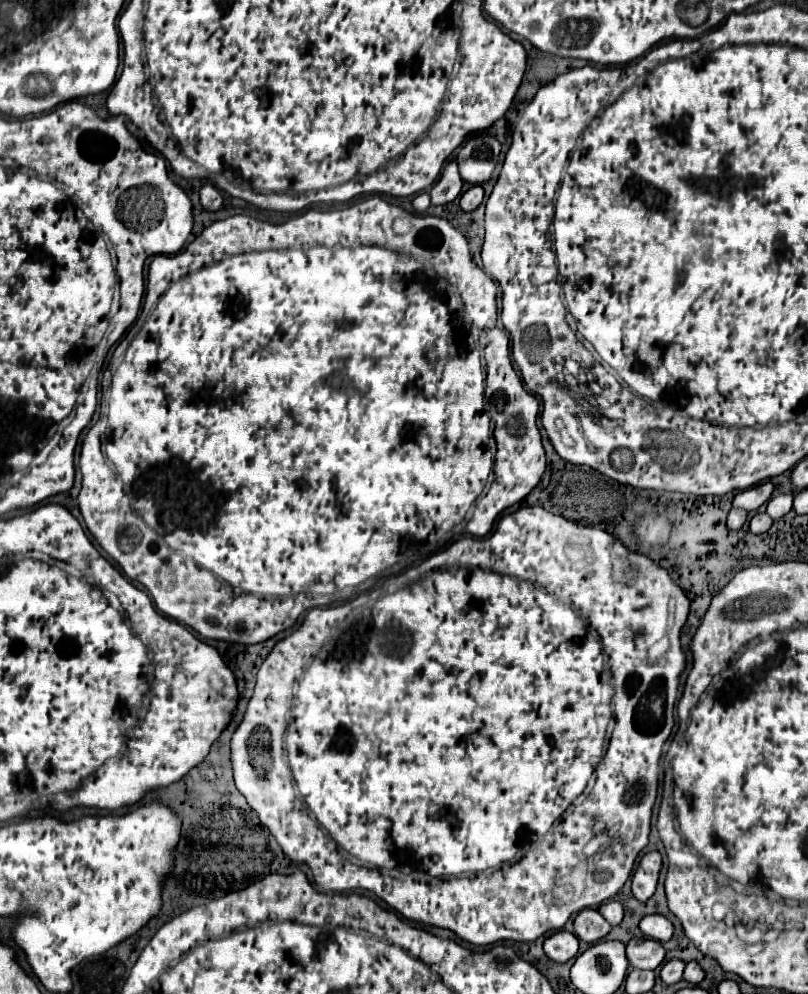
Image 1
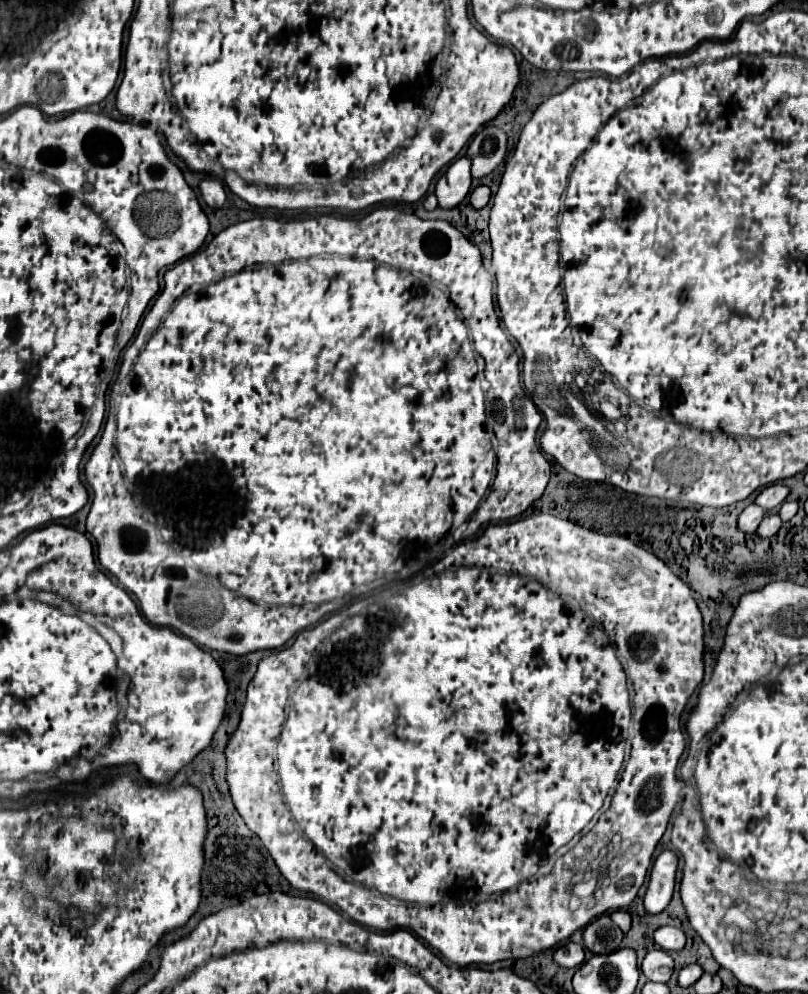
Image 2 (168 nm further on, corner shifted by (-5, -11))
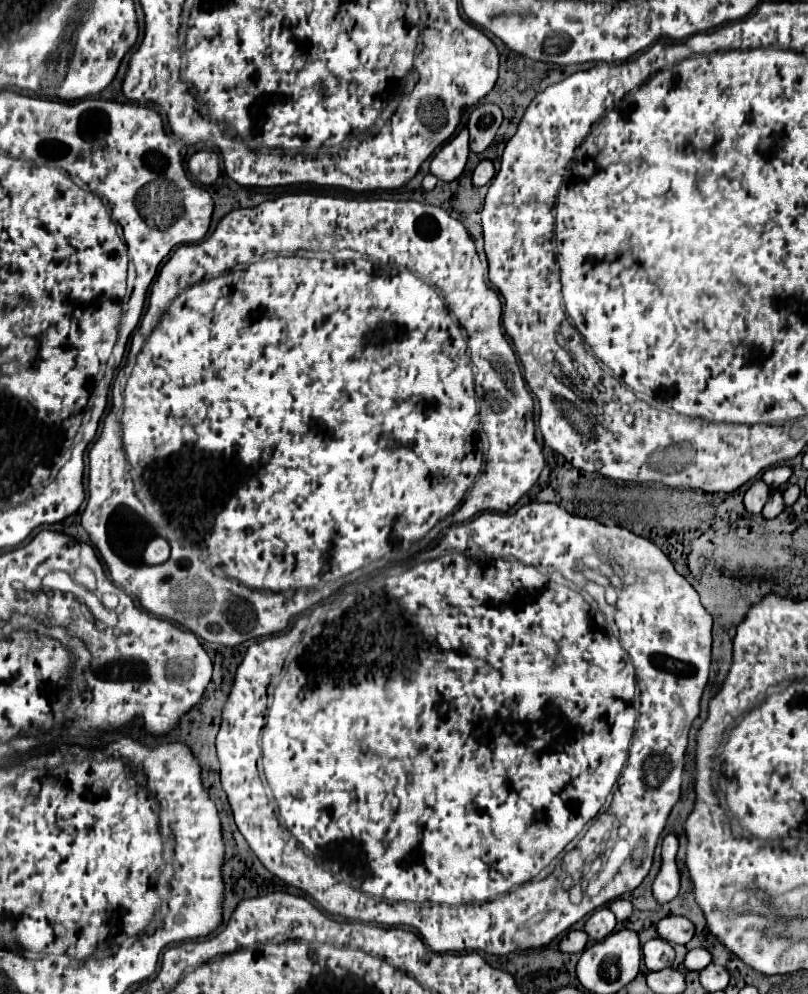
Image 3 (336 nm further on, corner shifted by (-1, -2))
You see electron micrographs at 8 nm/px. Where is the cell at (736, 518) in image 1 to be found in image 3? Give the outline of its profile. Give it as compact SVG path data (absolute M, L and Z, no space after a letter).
M761 478L755 480L751 484L751 488L745 492L745 508L747 508L747 512L759 514L763 510L763 506L765 506L769 494L771 494L771 488Z

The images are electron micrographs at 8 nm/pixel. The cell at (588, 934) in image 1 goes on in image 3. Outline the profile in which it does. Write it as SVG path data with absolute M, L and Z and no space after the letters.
M599 908L595 914L589 916L585 922L585 932L593 940L603 940L615 930L615 914L609 908Z

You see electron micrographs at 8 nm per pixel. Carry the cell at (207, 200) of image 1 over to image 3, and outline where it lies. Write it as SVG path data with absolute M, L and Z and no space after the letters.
M199 150L189 160L189 172L203 184L213 184L219 176L219 156L213 150Z

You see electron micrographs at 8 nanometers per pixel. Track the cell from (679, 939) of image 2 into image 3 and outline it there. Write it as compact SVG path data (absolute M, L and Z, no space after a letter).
M667 916L657 924L657 932L669 944L687 944L695 936L695 924L685 916Z

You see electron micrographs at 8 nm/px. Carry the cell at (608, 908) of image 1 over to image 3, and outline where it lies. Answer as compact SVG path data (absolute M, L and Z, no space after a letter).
M625 898L613 900L613 902L609 904L609 908L611 908L611 912L617 916L617 920L627 920L627 918L631 916L631 912L633 912L633 904L631 904L629 900L625 900Z

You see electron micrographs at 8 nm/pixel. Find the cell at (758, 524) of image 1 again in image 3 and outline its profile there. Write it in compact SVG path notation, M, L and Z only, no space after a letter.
M777 488L777 490L773 490L771 492L771 496L769 496L769 500L767 500L767 504L765 504L765 508L763 508L763 516L765 518L775 518L777 514L781 514L783 512L783 508L785 508L785 502L783 502L783 492Z

